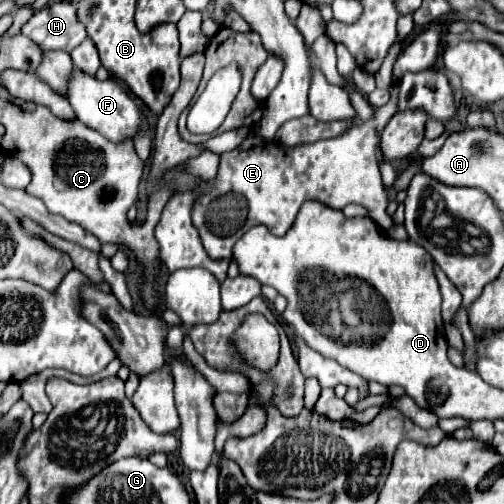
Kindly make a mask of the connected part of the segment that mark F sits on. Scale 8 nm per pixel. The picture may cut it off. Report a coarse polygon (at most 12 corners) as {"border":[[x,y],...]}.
{"border":[[73,68],[77,120],[111,142],[133,140],[139,106],[115,78]]}

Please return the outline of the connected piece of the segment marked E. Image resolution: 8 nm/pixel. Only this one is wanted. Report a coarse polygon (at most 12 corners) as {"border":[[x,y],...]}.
{"border":[[397,92],[337,138],[249,136],[193,210],[209,258],[259,224],[283,236],[309,198],[395,222],[375,144]]}

